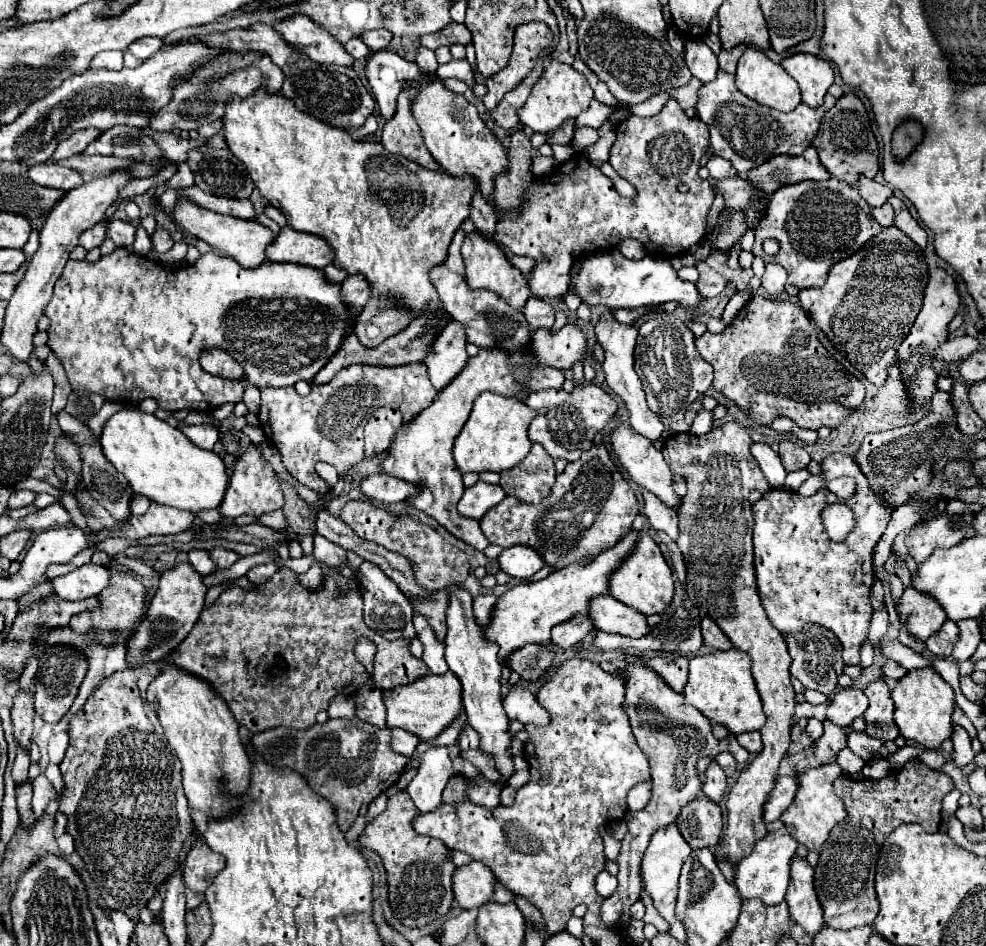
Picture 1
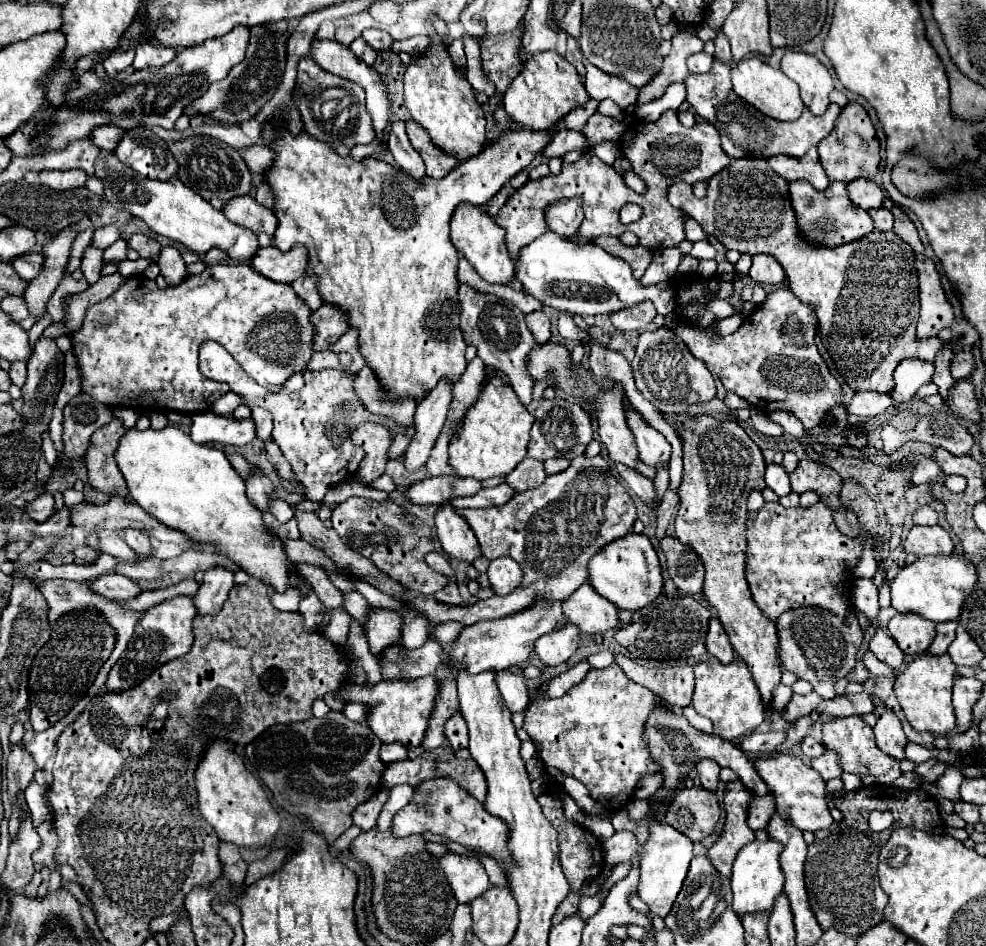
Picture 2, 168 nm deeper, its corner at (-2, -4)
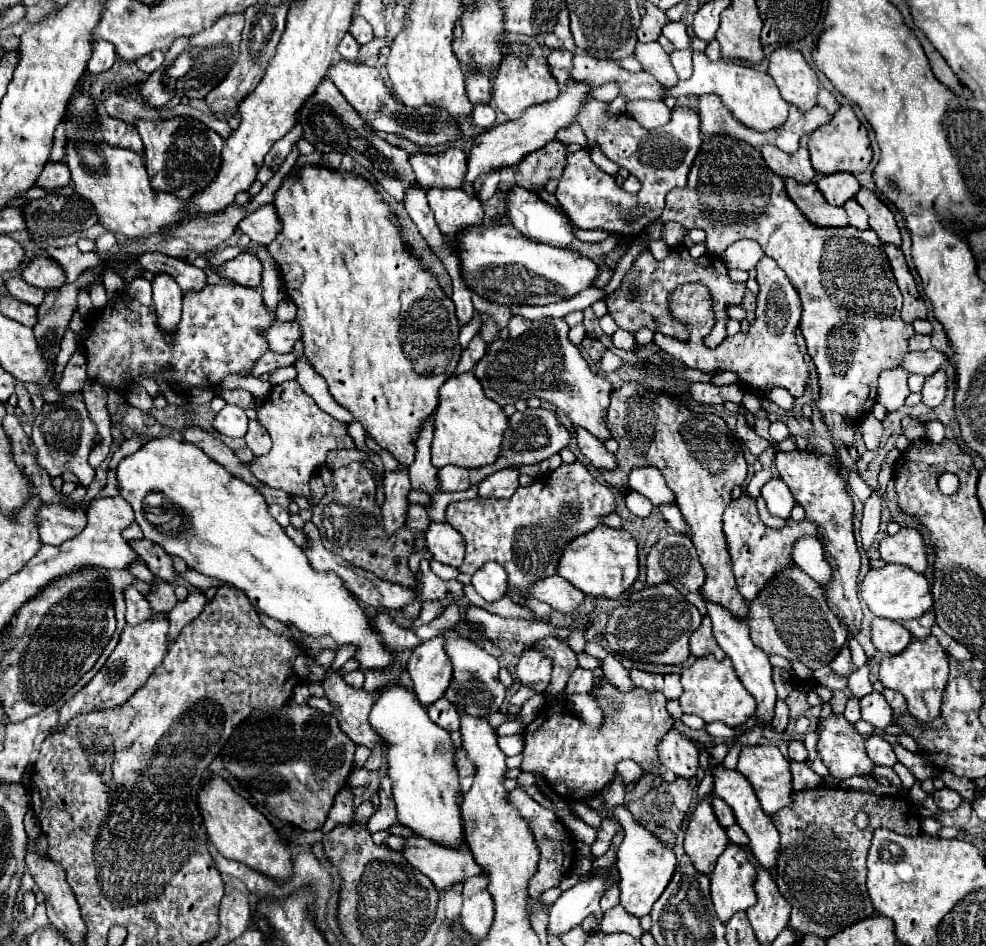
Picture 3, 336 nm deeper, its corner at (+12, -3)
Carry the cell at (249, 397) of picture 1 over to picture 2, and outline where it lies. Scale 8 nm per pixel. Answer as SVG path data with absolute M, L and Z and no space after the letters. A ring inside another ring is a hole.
M229 391L224 397L220 397L220 399L214 403L214 413L220 413L220 415L232 415L232 411L234 411L236 407L240 407L240 405L246 405L246 403L242 401L242 397Z

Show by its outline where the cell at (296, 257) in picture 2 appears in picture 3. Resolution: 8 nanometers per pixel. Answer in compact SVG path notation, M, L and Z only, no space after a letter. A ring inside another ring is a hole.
M242 252L236 258L222 262L218 266L212 266L212 270L220 276L226 278L232 284L240 284L240 286L250 286L256 288L260 286L260 274L262 274L262 264L260 260L256 260L256 256L252 256L250 252Z

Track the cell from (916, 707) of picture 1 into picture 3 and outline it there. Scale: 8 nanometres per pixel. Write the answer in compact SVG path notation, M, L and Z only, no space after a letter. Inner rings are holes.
M932 634L924 640L912 638L912 642L900 654L886 656L880 662L880 682L886 688L902 692L908 702L908 712L920 722L932 722L934 718L938 718L942 694L948 682L948 672L948 654L940 646L938 638Z

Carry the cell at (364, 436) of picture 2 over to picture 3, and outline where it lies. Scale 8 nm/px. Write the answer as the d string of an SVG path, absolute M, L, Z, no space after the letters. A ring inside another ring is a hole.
M350 462L344 468L332 470L332 480L334 486L328 486L322 500L312 506L312 522L318 528L326 550L342 556L346 562L362 570L374 572L382 580L398 582L402 586L414 584L416 576L408 570L412 534L408 528L398 530L394 538L384 532L380 506L376 504L376 486L368 468L362 462Z

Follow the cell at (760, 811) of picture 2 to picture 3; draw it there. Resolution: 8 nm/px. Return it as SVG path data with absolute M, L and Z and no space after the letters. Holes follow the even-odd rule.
M714 796L714 798L712 798L712 808L714 808L714 814L716 814L720 826L728 828L728 826L734 824L734 814L732 814L732 810L726 806L726 802L722 802L722 798L716 798L716 796Z

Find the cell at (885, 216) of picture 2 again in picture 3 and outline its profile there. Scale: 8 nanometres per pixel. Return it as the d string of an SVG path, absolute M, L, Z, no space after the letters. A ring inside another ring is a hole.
M846 200L844 202L844 210L848 214L850 226L854 226L858 230L866 230L868 228L868 224L866 224L866 212L862 212L862 206L858 206L856 200Z

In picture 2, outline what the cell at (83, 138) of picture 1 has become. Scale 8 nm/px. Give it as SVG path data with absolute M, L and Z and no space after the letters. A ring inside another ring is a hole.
M100 125L92 131L92 143L102 151L112 151L112 149L116 149L122 133L124 133L124 129L120 129L120 127Z

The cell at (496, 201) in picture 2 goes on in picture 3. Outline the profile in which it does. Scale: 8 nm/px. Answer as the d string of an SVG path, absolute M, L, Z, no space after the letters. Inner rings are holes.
M488 172L488 174L478 176L478 180L474 180L476 198L480 202L490 200L496 194L496 190L498 190L498 182L500 182L500 174L498 172Z

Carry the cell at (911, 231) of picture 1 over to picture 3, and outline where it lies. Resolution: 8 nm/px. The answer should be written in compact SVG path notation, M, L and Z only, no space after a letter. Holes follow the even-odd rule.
M864 186L860 188L860 192L854 198L868 212L870 230L874 230L884 244L900 246L900 232L898 232L896 220L894 220L892 212L888 210L888 206L872 190L868 190Z

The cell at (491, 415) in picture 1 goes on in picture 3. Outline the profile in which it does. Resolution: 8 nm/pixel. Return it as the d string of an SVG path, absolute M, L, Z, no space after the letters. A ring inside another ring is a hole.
M462 372L462 374L450 376L440 386L440 392L438 392L438 410L434 414L434 438L432 438L432 444L430 444L432 464L436 468L448 466L448 464L460 466L460 468L482 468L482 466L492 464L500 454L502 434L504 434L506 426L508 426L506 414L502 412L502 408L494 400L490 400L484 394L478 378L472 372Z

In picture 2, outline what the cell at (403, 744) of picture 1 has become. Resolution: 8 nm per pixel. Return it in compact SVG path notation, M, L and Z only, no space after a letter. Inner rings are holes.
M384 743L380 749L380 759L384 759L384 763L400 761L406 757L408 757L408 749L402 743Z

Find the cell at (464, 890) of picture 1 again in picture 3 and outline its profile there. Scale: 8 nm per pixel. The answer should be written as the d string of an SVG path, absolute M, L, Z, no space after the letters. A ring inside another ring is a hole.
M408 836L404 838L402 856L422 874L426 874L438 890L444 890L460 880L482 874L482 866L470 850L452 850L430 840Z

